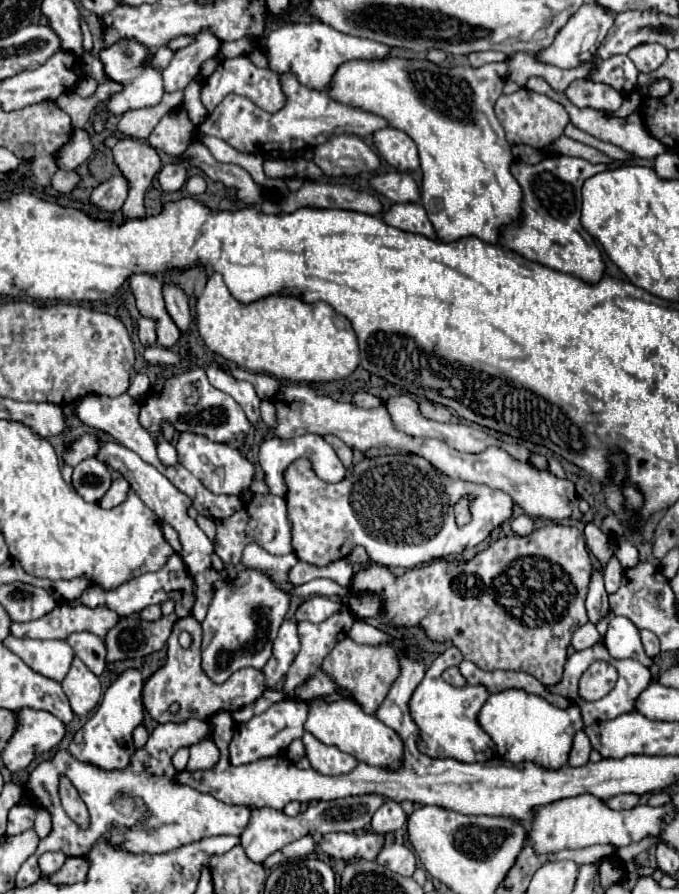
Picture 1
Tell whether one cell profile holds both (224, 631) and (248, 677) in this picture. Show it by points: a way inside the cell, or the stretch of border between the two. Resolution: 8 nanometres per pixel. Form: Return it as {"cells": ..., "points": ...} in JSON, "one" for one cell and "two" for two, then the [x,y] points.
{"cells":"two","points":[[204,642],[201,650],[202,667],[213,682],[223,683],[231,677],[231,674],[243,668],[253,667],[257,670],[265,670]]}

